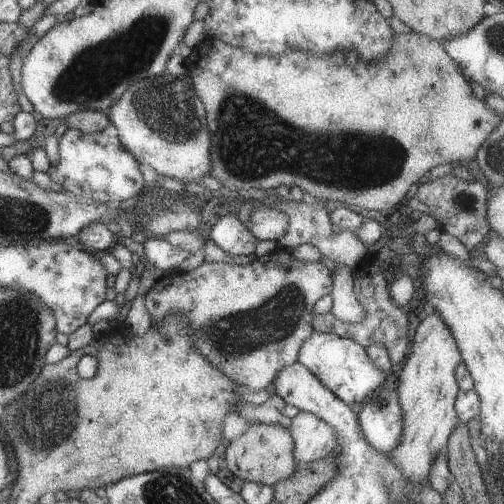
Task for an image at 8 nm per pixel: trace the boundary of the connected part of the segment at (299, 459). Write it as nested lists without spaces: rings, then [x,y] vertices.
[[[300,411],[292,418],[289,432],[297,464],[315,462],[336,453],[338,442],[332,428],[314,414]]]

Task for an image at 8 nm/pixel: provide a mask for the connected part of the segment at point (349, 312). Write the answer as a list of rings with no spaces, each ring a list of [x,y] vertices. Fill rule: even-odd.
[[[334,264],[333,268],[333,306],[331,316],[342,323],[358,323],[365,318],[364,308],[354,293],[354,274],[343,265]]]

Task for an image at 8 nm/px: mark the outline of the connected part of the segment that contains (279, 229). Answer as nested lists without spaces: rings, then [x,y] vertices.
[[[260,206],[255,208],[250,221],[244,224],[258,241],[274,240],[282,244],[284,242],[287,219],[285,215],[271,207]]]

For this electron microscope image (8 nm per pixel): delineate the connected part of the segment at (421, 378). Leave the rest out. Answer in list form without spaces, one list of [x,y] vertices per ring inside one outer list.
[[[436,312],[424,318],[420,322],[420,326],[416,328],[416,334],[412,338],[412,352],[410,352],[406,363],[404,362],[404,368],[399,377],[400,384],[398,384],[397,394],[403,411],[403,438],[400,445],[389,453],[392,461],[413,485],[418,486],[424,483],[428,485],[427,477],[433,461],[441,453],[447,453],[447,441],[459,424],[455,403],[461,390],[457,384],[456,370],[462,362],[463,359],[456,340],[439,314]]]

